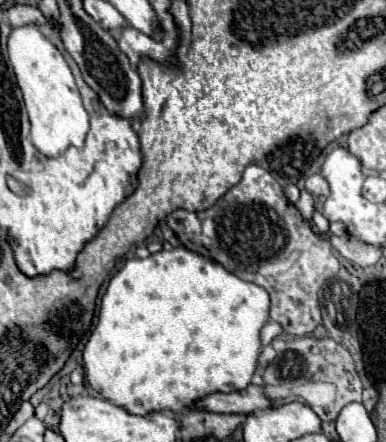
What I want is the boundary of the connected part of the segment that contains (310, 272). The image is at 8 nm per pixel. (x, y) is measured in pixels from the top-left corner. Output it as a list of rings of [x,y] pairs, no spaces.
[[[249,165],[243,171],[241,181],[229,189],[211,209],[191,213],[185,209],[177,209],[167,215],[167,225],[175,231],[177,239],[191,251],[197,251],[217,263],[221,263],[227,271],[237,277],[257,283],[265,287],[271,295],[271,319],[281,323],[285,333],[291,335],[307,335],[317,325],[321,325],[321,309],[319,309],[319,289],[323,283],[337,275],[339,261],[331,251],[331,243],[323,241],[319,235],[311,231],[309,221],[305,221],[299,209],[285,197],[281,185],[275,177],[259,165]]]

